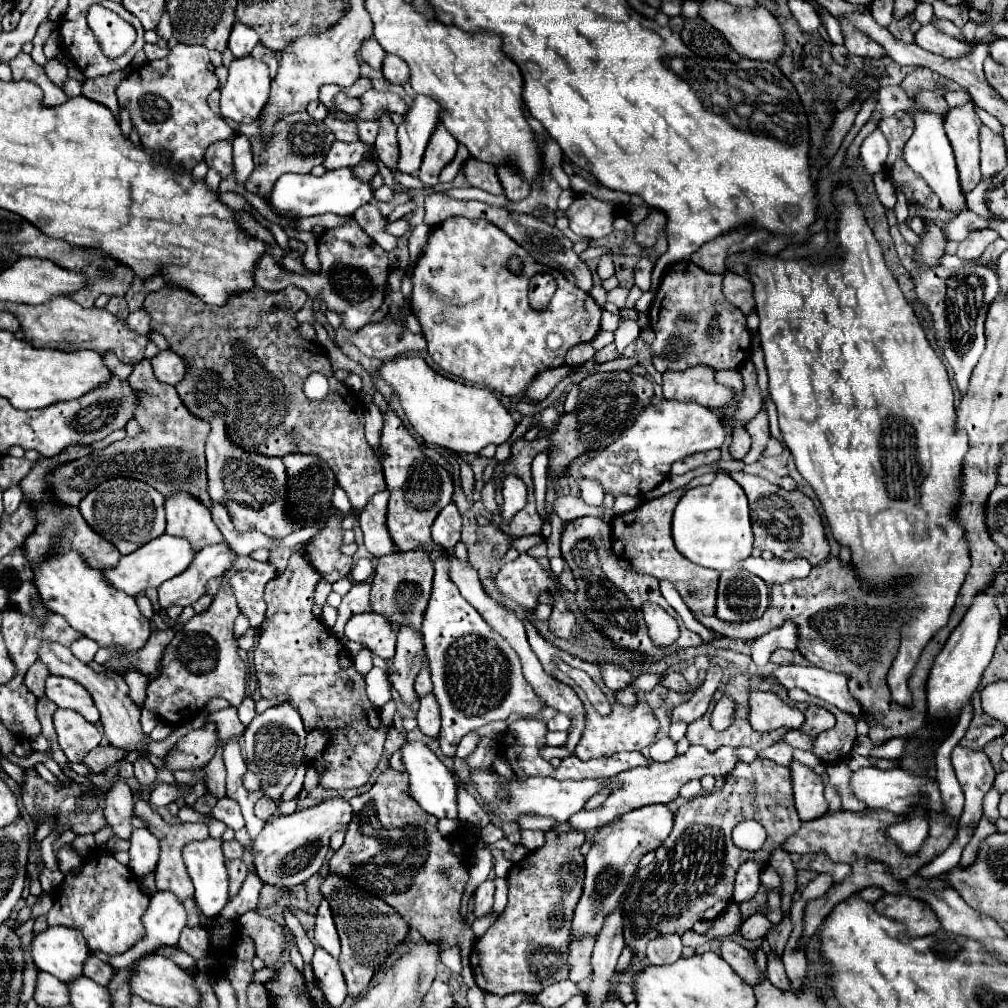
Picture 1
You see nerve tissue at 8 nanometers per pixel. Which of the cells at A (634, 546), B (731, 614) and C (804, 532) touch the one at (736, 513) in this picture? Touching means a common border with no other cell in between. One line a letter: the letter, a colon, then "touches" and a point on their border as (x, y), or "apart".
A: touches (671, 530)
B: touches (731, 568)
C: touches (748, 506)

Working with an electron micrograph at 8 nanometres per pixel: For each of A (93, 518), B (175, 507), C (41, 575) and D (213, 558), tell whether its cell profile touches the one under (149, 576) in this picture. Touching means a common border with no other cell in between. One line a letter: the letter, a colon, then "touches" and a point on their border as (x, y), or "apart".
A: touches (143, 544)
B: touches (185, 539)
C: touches (115, 588)
D: touches (179, 574)

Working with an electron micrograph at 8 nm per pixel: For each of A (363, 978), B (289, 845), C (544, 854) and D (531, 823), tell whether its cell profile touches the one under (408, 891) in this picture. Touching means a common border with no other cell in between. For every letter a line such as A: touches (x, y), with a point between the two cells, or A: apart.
A: touches (372, 894)
B: touches (351, 815)
C: touches (472, 947)
D: apart

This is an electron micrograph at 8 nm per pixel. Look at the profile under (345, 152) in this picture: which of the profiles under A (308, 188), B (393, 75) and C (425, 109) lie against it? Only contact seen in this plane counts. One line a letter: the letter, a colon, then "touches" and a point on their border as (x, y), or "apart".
A: touches (340, 167)
B: apart
C: apart

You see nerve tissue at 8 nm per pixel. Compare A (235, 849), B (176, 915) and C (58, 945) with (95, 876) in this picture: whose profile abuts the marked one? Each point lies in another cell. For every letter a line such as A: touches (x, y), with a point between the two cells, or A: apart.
A: apart
B: touches (142, 923)
C: touches (77, 931)

